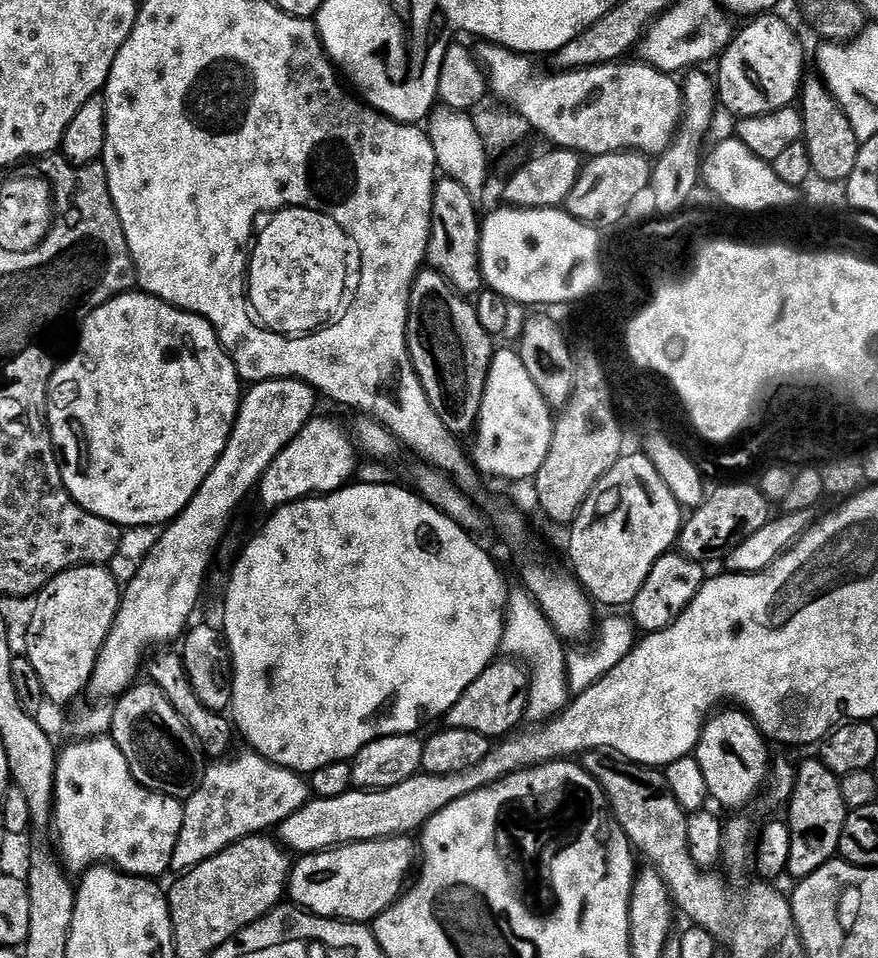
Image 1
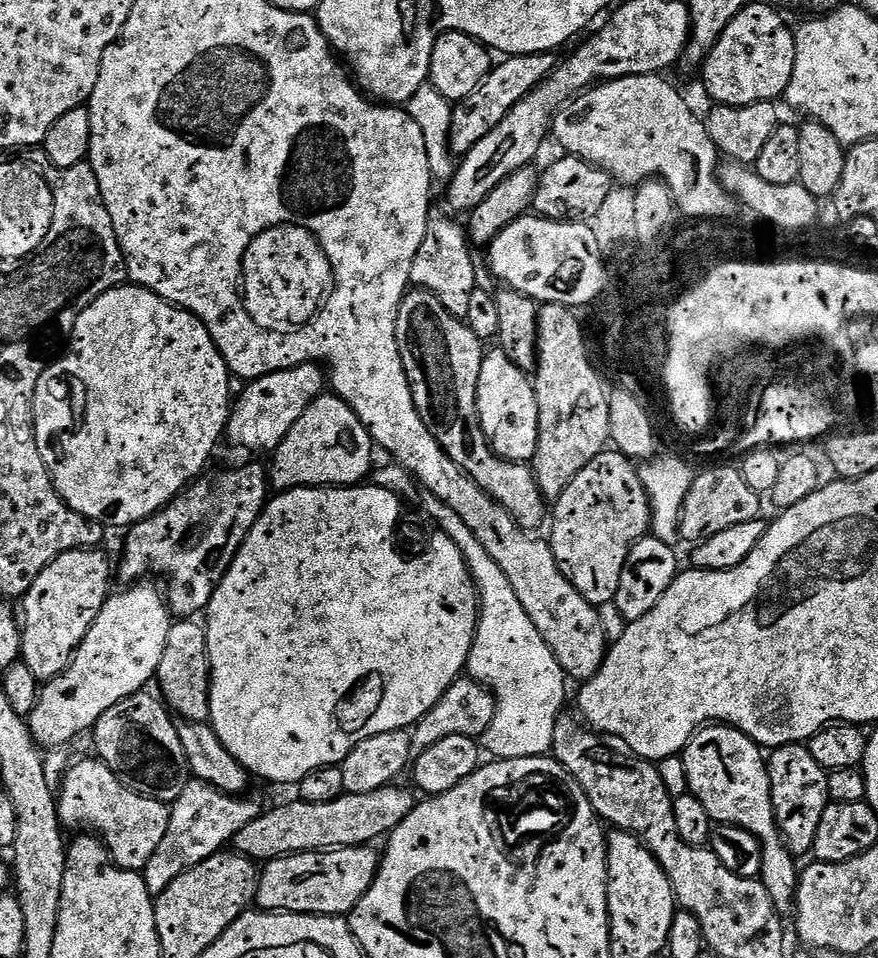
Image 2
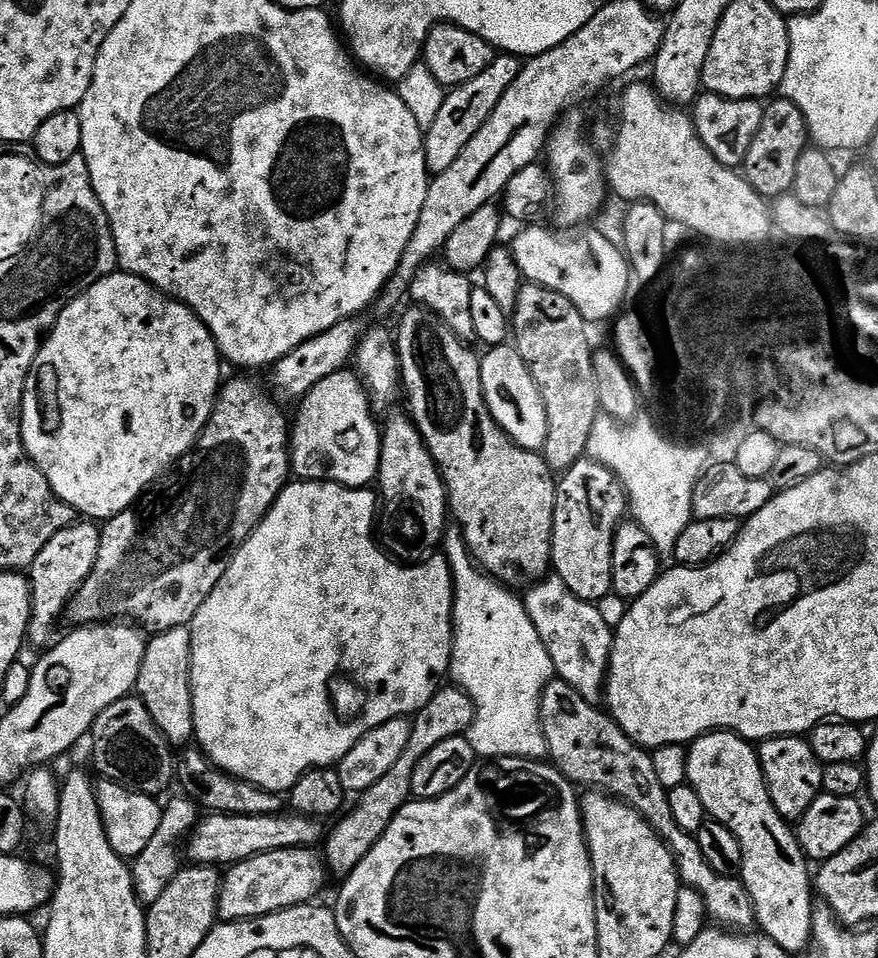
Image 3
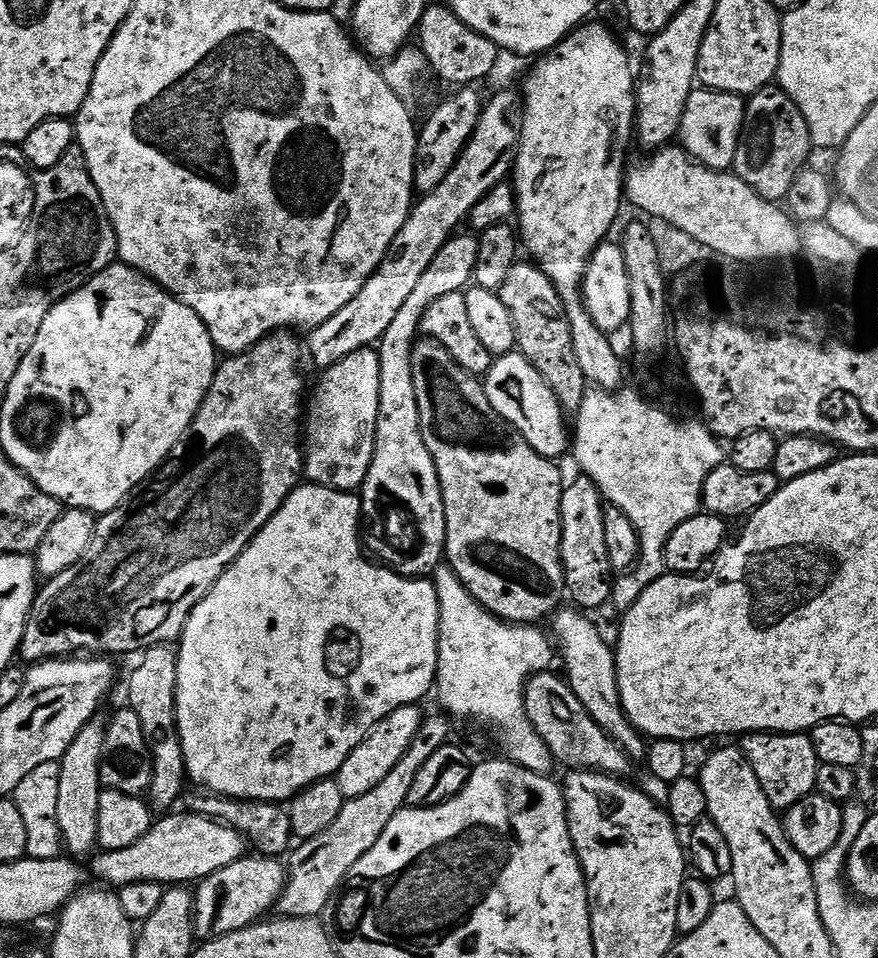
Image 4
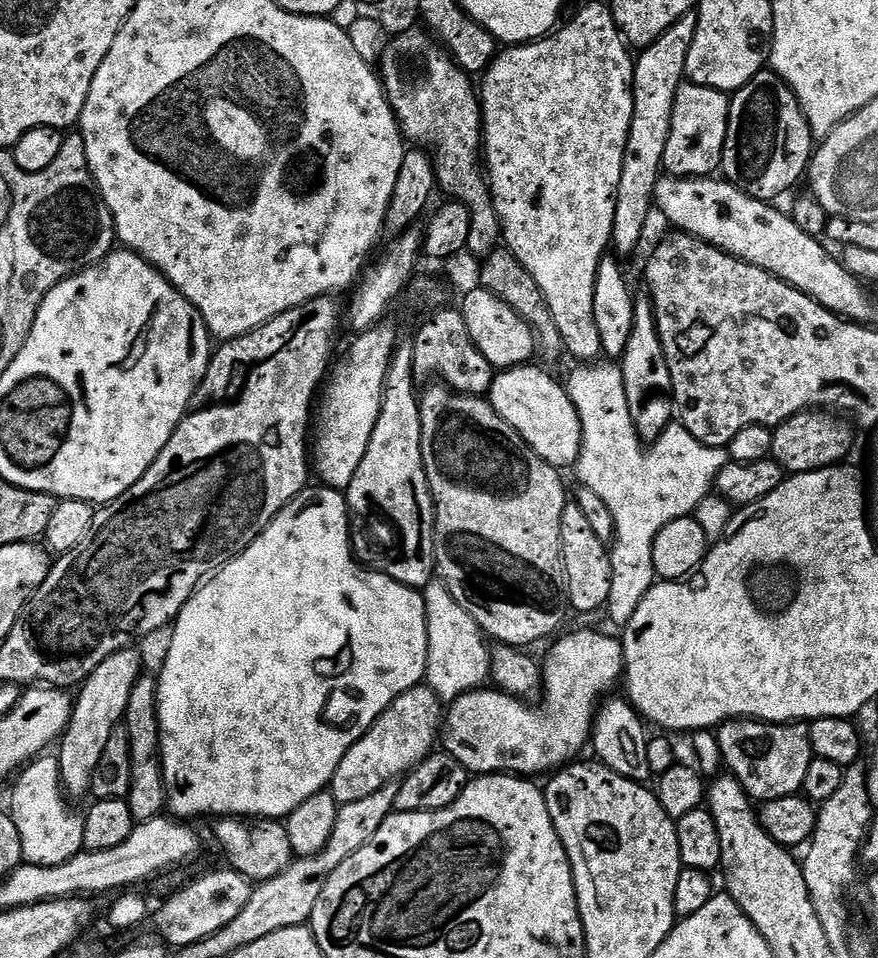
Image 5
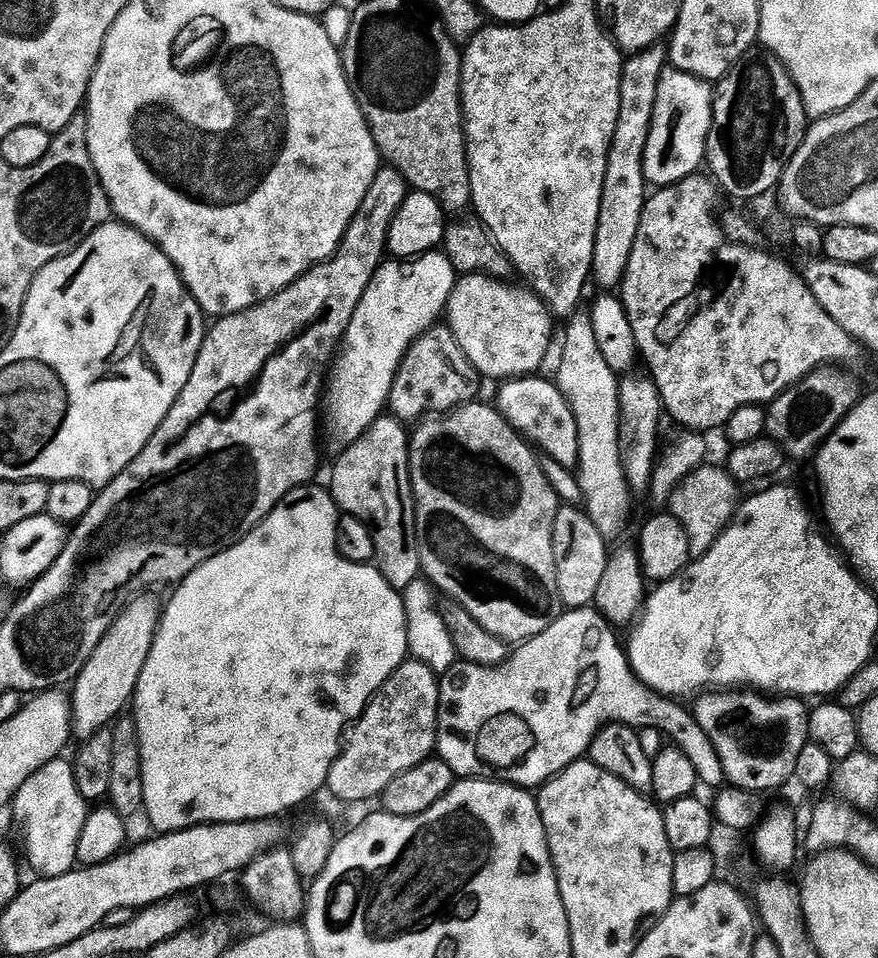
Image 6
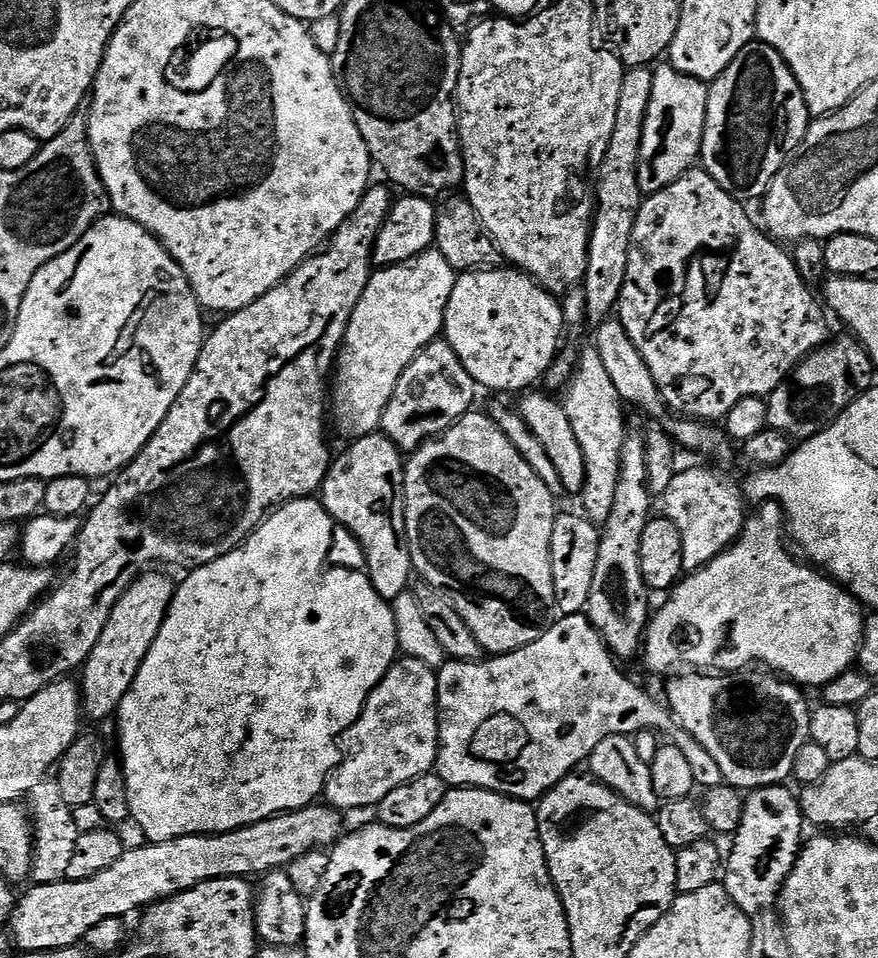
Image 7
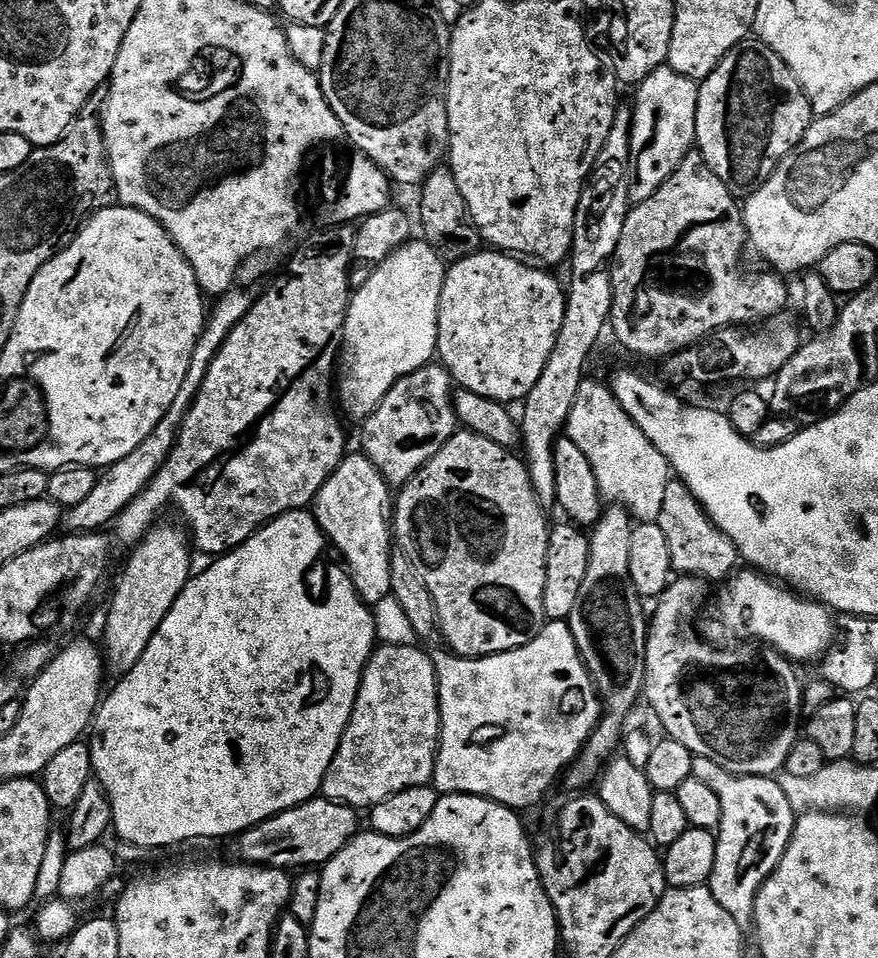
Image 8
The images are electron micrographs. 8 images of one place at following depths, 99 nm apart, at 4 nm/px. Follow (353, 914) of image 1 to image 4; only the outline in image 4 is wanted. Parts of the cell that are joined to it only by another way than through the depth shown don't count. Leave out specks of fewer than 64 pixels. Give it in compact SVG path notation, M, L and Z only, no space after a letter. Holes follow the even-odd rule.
M246 854L238 862L230 862L230 866L222 866L217 872L199 881L194 888L194 928L199 939L207 942L215 940L217 936L229 936L231 932L252 927L265 915L264 911L271 911L275 907L284 892L285 879L286 868L279 859L263 854Z

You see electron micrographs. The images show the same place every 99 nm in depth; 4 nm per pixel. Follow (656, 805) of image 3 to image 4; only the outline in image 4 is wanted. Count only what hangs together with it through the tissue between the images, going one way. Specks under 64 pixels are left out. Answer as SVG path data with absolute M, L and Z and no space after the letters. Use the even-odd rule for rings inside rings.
M545 670L530 676L524 709L557 765L565 764L568 770L604 772L617 778L627 777L627 772L634 768L633 760L623 752L618 742L614 742L614 738L610 738L606 730L602 730L602 726L590 718L590 714L586 714L586 706L578 702L578 694L574 694L571 684L563 675L555 676L552 670Z

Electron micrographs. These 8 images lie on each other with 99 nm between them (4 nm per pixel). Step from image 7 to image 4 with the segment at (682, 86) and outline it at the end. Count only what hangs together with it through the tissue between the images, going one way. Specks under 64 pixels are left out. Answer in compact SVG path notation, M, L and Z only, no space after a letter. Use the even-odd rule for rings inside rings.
M693 87L681 116L678 133L679 147L683 148L697 164L715 172L727 172L734 162L734 150L744 125L745 97L734 92L716 92L713 88Z

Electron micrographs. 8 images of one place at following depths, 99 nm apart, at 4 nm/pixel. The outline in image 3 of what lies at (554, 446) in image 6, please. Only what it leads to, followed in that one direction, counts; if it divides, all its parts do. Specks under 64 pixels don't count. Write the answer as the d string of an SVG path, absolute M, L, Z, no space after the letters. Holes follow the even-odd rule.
M492 346L483 353L480 361L480 377L484 401L498 426L518 446L531 452L540 452L548 434L546 406L542 394L522 358L512 346Z

